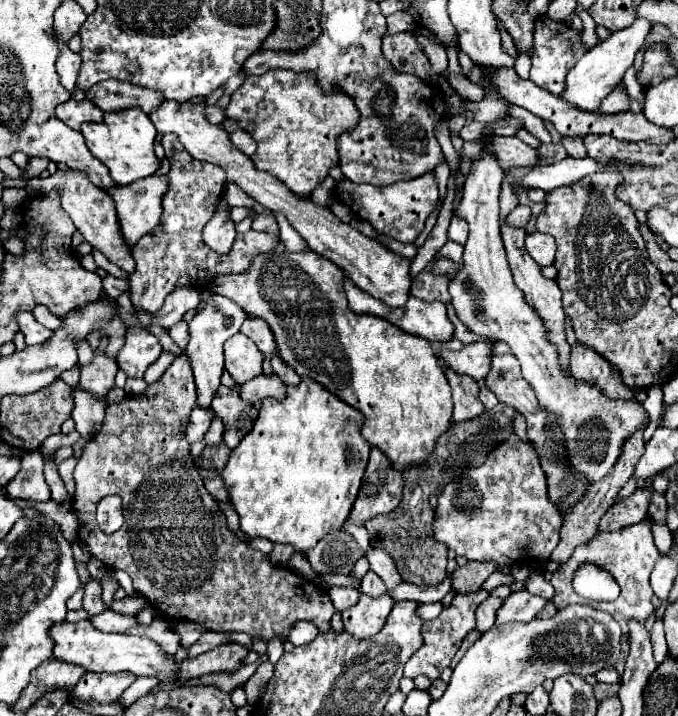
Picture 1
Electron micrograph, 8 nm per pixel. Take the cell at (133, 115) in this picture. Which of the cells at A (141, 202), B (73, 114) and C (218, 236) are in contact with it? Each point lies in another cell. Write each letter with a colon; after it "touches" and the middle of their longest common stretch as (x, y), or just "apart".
A: touches (135, 181)
B: touches (92, 122)
C: apart

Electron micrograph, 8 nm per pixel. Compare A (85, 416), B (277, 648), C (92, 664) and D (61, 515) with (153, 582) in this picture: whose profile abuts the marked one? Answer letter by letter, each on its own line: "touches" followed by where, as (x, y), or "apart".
A: touches (100, 424)
B: touches (277, 634)
C: apart
D: touches (77, 520)

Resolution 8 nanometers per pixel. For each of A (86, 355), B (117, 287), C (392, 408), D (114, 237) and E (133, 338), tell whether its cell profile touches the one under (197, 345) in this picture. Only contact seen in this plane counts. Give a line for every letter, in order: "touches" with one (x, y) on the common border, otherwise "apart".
A: apart
B: apart
C: touches (232, 300)
D: apart
E: apart

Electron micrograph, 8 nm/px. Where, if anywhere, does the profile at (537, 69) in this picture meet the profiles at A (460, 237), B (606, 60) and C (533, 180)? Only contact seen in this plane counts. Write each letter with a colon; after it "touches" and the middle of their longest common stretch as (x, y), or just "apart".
A: apart
B: touches (569, 71)
C: apart

